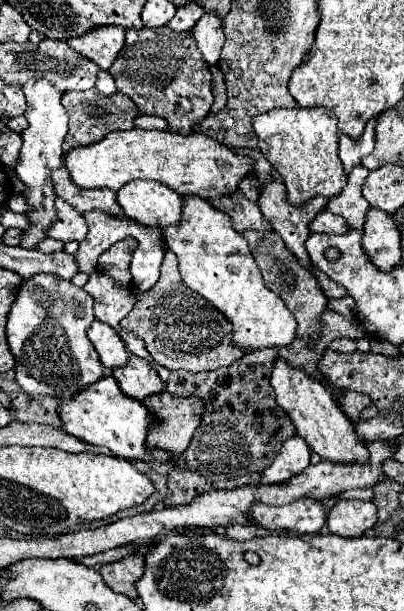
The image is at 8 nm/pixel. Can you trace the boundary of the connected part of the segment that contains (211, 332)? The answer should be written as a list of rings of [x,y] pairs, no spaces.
[[[164,248],[164,262],[160,268],[160,280],[148,290],[142,292],[126,318],[120,322],[122,330],[132,332],[144,340],[146,350],[152,360],[168,370],[216,370],[236,362],[244,350],[232,346],[230,322],[216,312],[208,300],[190,290],[178,272],[178,262],[170,248]]]

